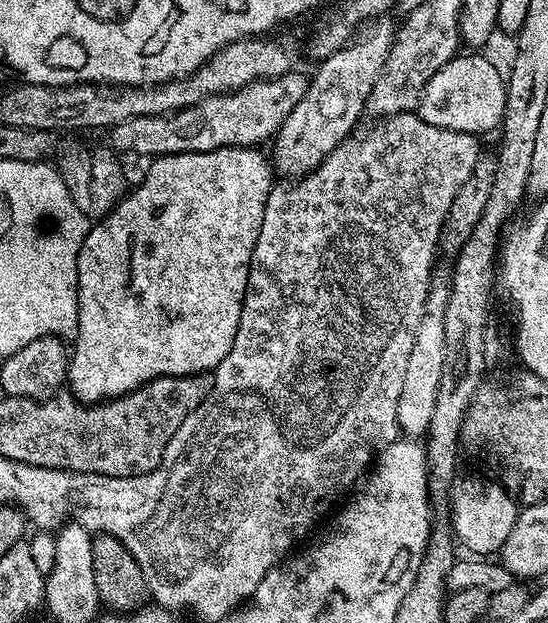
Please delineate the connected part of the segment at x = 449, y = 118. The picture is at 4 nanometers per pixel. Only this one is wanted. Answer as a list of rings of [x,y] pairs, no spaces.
[[[456,54],[449,63],[441,66],[441,70],[437,70],[437,74],[433,74],[433,78],[427,80],[423,93],[419,95],[417,115],[433,126],[441,126],[445,130],[467,132],[470,136],[482,137],[483,132],[492,131],[491,133],[494,133],[502,125],[505,114],[505,98],[507,97],[505,76],[502,71],[499,73],[485,57],[479,56],[483,54],[463,55]]]

